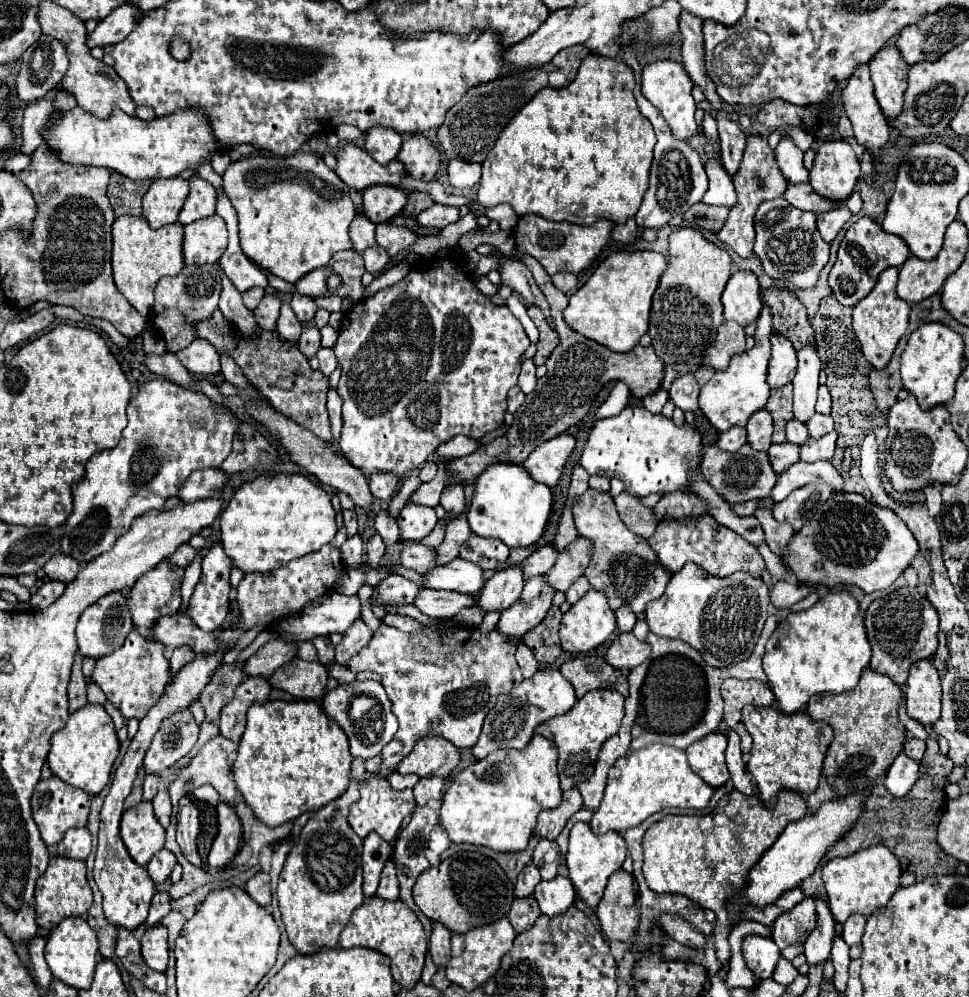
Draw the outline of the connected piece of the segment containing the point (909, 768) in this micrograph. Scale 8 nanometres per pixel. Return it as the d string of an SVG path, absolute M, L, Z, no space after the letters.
M899 754L885 776L885 786L893 796L901 798L913 788L917 780L919 780L919 764L907 758L905 754Z

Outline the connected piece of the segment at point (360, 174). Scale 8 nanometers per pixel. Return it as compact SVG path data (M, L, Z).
M351 142L337 148L335 158L337 158L335 174L349 188L355 188L355 190L365 190L367 186L373 186L373 184L397 186L401 176L405 176L405 168L401 166L401 162L393 160L389 166L381 166L363 148Z

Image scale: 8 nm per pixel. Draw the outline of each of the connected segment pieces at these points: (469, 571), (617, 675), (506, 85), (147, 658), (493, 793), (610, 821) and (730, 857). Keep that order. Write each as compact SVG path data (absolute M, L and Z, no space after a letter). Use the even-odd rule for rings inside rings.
M455 558L449 564L437 566L437 570L431 570L425 574L427 586L435 590L457 590L457 592L469 592L477 594L485 586L485 570L473 562L467 562L463 558Z
M579 656L561 664L561 674L573 684L577 698L583 698L589 690L613 688L627 696L627 674L613 668L599 656Z
M579 44L573 48L561 50L559 54L555 54L555 58L549 64L545 64L537 70L527 70L527 72L517 74L517 76L505 76L501 80L493 80L489 84L481 84L477 88L471 88L447 112L445 122L437 130L437 146L439 146L441 154L445 154L447 160L457 158L457 160L465 160L471 164L483 164L483 160L487 158L487 154L495 146L499 134L503 132L507 122L521 110L521 106L527 104L541 88L567 86L575 78L575 72L577 72L583 58L585 58L585 50Z
M131 630L125 644L117 648L113 654L99 658L93 670L95 684L101 686L107 700L111 700L127 720L145 718L149 706L157 702L169 678L171 678L171 668L169 668L169 660L165 658L165 648L153 640L143 638L137 630Z
M533 736L523 750L497 750L461 770L443 796L439 822L451 842L487 846L495 852L521 852L535 830L537 814L561 804L557 748L543 736Z
M651 744L637 752L631 752L625 758L619 758L609 770L605 796L601 806L591 818L591 830L595 834L605 834L609 830L621 832L641 824L655 812L665 808L705 808L713 796L713 788L709 788L689 766L687 754L683 750Z
M731 790L707 816L665 816L655 822L643 838L645 882L653 892L685 894L701 908L713 910L716 920L712 942L718 959L725 962L731 955L727 902L739 892L745 874L763 852L775 844L787 824L803 818L807 810L805 800L791 790L779 794L773 810L761 806L757 796L745 796L739 790Z

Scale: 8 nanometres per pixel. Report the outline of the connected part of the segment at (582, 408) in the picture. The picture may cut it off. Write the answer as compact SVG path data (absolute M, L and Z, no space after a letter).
M517 254L515 256L523 260L523 264L531 270L537 286L541 288L541 292L545 294L547 302L549 302L549 310L551 310L551 318L553 324L559 332L561 344L553 350L553 354L547 360L547 374L537 378L537 386L531 394L527 394L523 406L513 414L513 424L511 428L505 432L505 436L479 446L473 454L451 460L449 464L449 472L457 474L461 480L473 480L475 476L479 476L487 466L497 464L497 462L509 462L509 464L523 464L527 460L527 456L541 446L545 440L563 434L565 430L569 430L573 424L581 422L589 408L593 398L599 394L599 390L613 380L621 380L629 386L631 394L635 398L645 398L649 394L655 394L661 388L661 380L663 380L663 362L661 358L657 358L657 354L653 352L653 348L643 348L641 344L635 346L633 350L619 354L613 352L581 334L577 334L575 330L571 330L567 326L567 322L563 320L563 310L567 308L567 296L553 288L551 284L551 276L545 274L545 270L541 270L541 266L535 262L535 258Z

